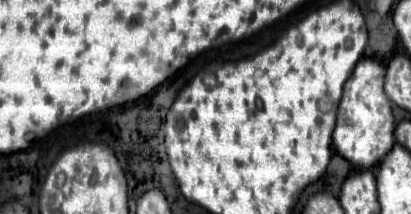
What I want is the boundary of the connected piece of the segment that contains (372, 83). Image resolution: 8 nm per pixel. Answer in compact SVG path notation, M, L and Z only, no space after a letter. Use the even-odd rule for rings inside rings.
M361 58L345 82L343 98L339 102L337 126L333 132L333 146L343 158L347 158L355 168L373 168L395 144L395 120L391 114L391 102L383 90L385 66L377 58ZM339 144L339 148L337 148Z

